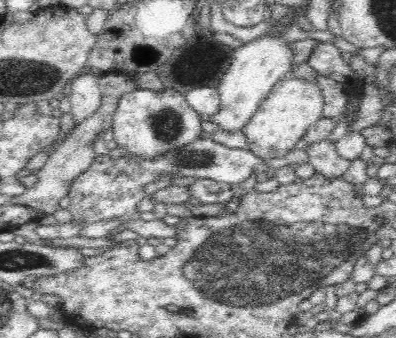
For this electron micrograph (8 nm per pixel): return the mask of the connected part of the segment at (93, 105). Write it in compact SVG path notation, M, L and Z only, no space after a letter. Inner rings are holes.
M82 73L68 84L67 96L71 100L71 114L74 125L90 118L101 105L99 78Z

